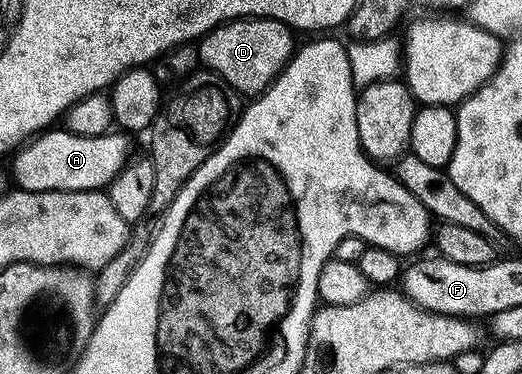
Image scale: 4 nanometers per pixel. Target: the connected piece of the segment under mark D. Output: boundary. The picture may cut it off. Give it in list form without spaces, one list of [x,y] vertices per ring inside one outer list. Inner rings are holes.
[[[269,16],[229,20],[219,24],[198,41],[199,58],[204,69],[215,72],[229,86],[247,98],[254,98],[271,87],[276,76],[290,62],[297,47],[292,29]]]

